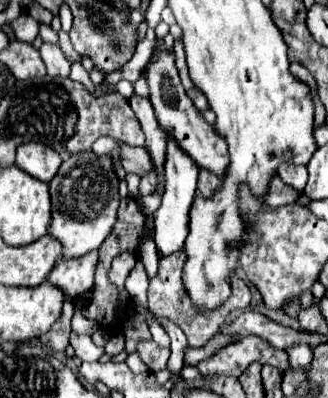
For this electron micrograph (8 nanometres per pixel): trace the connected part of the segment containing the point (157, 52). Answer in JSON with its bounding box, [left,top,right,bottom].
[142,45,228,177]

